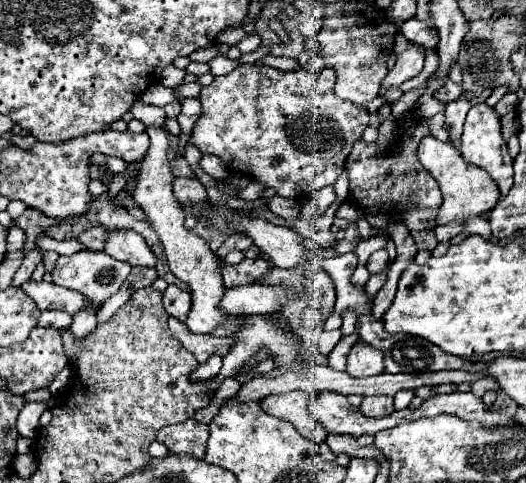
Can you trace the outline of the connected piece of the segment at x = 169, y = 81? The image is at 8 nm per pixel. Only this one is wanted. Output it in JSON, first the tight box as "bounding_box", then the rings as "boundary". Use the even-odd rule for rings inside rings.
{"bounding_box":[160,64,186,88],"boundary":[[[171,64],[161,72],[160,83],[166,87],[175,88],[181,84],[185,76],[186,71],[184,69],[178,69]]]}

